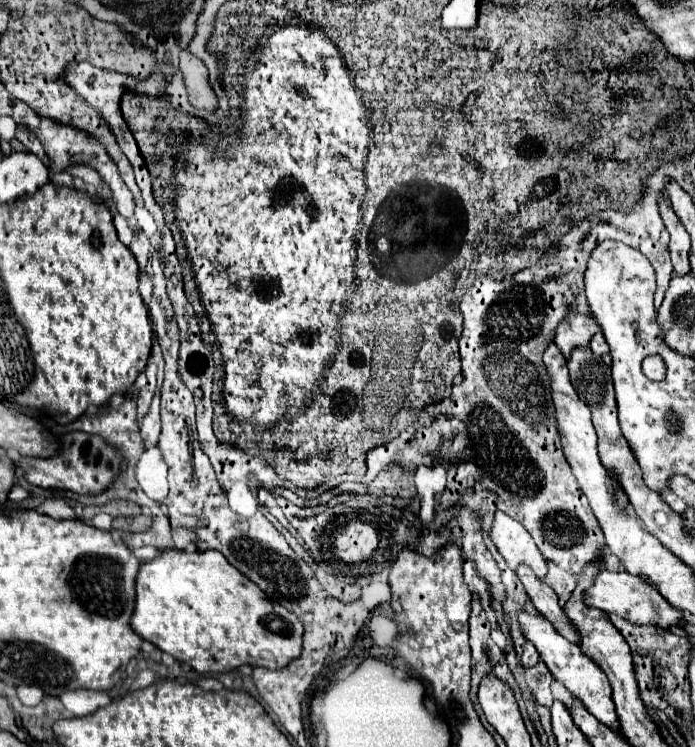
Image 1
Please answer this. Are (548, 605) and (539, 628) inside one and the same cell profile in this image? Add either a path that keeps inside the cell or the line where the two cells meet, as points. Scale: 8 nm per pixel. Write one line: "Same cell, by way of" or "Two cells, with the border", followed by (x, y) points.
Two cells, with the border (532, 609), (535, 613), (544, 616), (553, 625), (555, 631), (559, 632), (559, 635), (562, 635), (567, 641), (575, 645), (580, 645)

